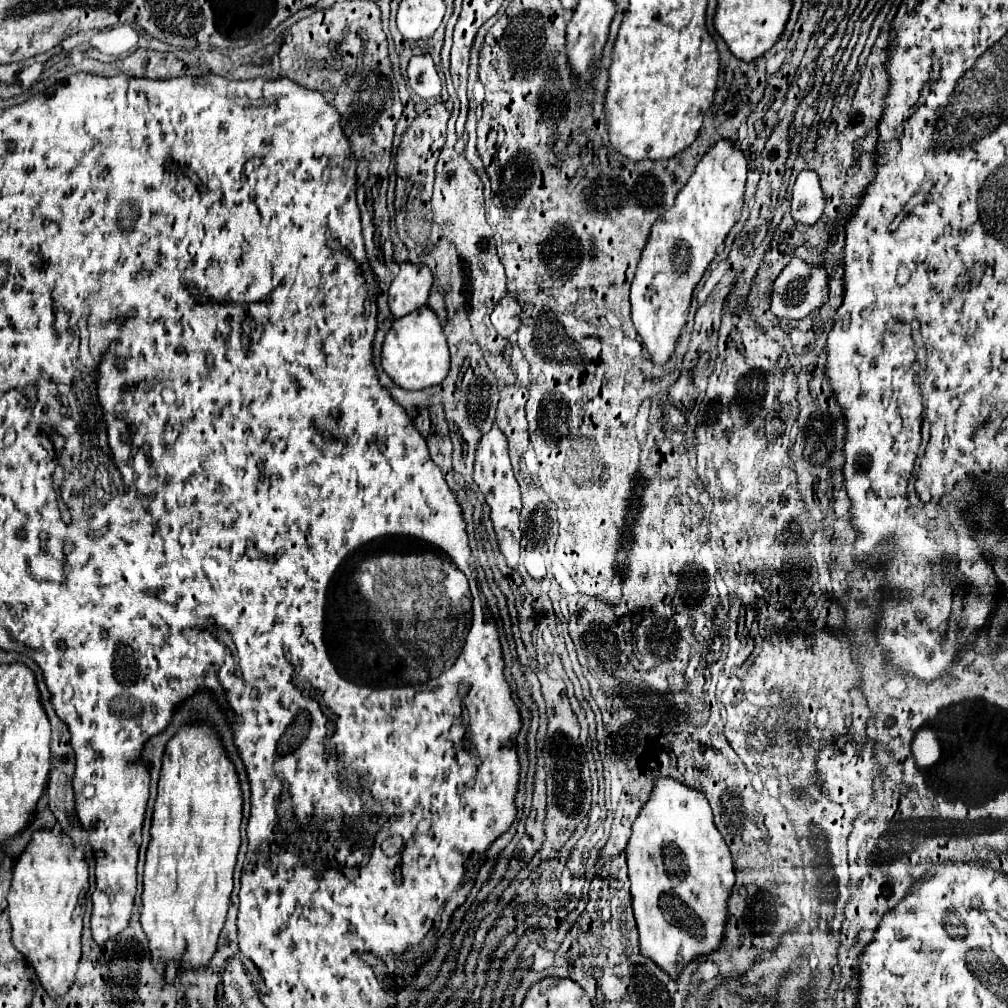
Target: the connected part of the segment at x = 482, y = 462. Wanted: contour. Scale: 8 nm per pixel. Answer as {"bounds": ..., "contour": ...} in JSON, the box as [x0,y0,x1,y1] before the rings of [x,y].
{"bounds":[473,426,521,572],"contour":[[[493,426],[487,436],[483,436],[483,440],[477,448],[473,480],[479,486],[479,490],[483,492],[485,502],[491,508],[491,522],[493,522],[499,550],[505,556],[507,566],[515,572],[517,562],[519,562],[519,542],[521,542],[521,530],[519,530],[521,492],[519,492],[519,484],[517,484],[513,470],[511,470],[511,462],[509,462],[509,454],[507,454],[507,440],[505,440],[503,432],[499,432],[497,426]]]}

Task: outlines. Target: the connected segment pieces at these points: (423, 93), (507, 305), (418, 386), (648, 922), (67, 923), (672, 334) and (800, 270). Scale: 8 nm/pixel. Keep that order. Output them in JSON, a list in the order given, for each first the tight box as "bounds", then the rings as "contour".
[{"bounds":[407,60,441,100],"contour":[[[411,60],[407,66],[409,88],[423,100],[437,98],[441,92],[441,80],[431,60]]]},{"bounds":[491,296,521,338],"contour":[[[505,296],[495,306],[495,310],[491,314],[491,324],[493,324],[493,328],[497,330],[499,336],[509,338],[511,334],[515,334],[519,330],[519,324],[521,324],[519,314],[521,314],[519,304],[511,296]]]},{"bounds":[381,306,449,390],"contour":[[[423,306],[419,310],[413,310],[411,314],[397,318],[391,326],[391,330],[385,336],[385,342],[381,346],[381,368],[387,372],[387,376],[407,390],[423,390],[429,386],[435,386],[445,380],[449,372],[449,352],[447,352],[447,340],[443,336],[441,324],[431,312],[431,308]]]},{"bounds":[625,772,733,976],"contour":[[[653,772],[653,790],[649,800],[635,818],[631,838],[625,846],[625,858],[631,880],[633,912],[639,928],[639,946],[657,966],[667,970],[671,976],[679,974],[679,966],[693,960],[695,956],[709,954],[721,946],[725,926],[725,904],[733,888],[733,862],[731,852],[713,824],[713,814],[705,792],[685,786],[675,778]]]},{"bounds":[7,828,89,996],"contour":[[[53,828],[35,830],[31,842],[15,860],[7,902],[9,902],[9,916],[13,926],[13,944],[33,964],[41,984],[51,996],[59,996],[67,992],[67,988],[75,978],[77,962],[81,958],[81,932],[83,932],[87,890],[89,890],[89,864],[85,856],[77,850],[75,840],[65,836],[63,832],[55,834]]]},{"bounds":[631,138,747,364],"contour":[[[729,138],[715,142],[707,150],[707,154],[699,160],[687,184],[679,190],[675,204],[651,228],[647,246],[643,248],[641,260],[637,264],[635,280],[631,284],[631,310],[633,310],[633,324],[641,336],[641,342],[647,346],[647,352],[655,364],[663,364],[671,356],[673,344],[685,326],[685,310],[689,308],[693,288],[697,286],[703,272],[715,258],[715,250],[723,244],[725,236],[735,224],[735,208],[743,198],[745,178],[747,178],[747,160],[741,148],[737,148],[735,142]]]},{"bounds":[769,258,827,318],"contour":[[[793,258],[775,278],[769,292],[769,312],[777,318],[805,318],[827,300],[827,274],[821,268],[811,268],[803,260]]]}]

